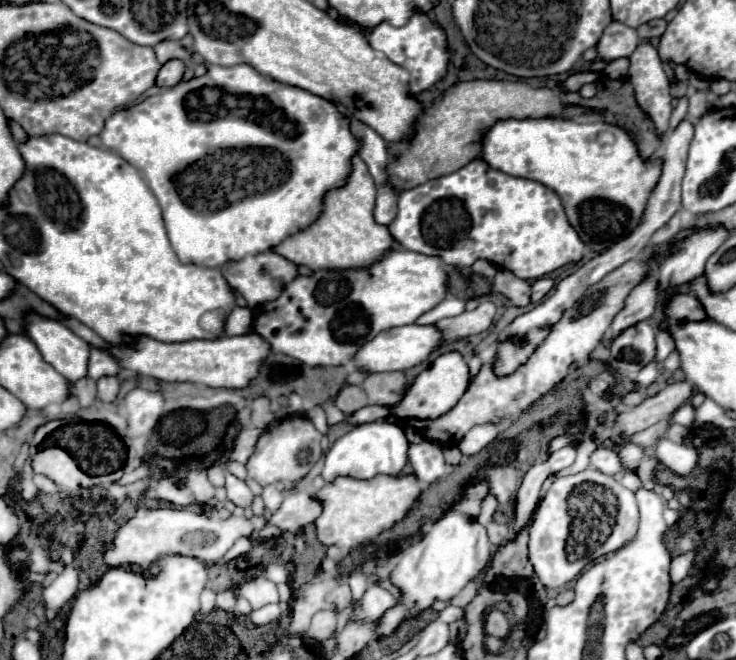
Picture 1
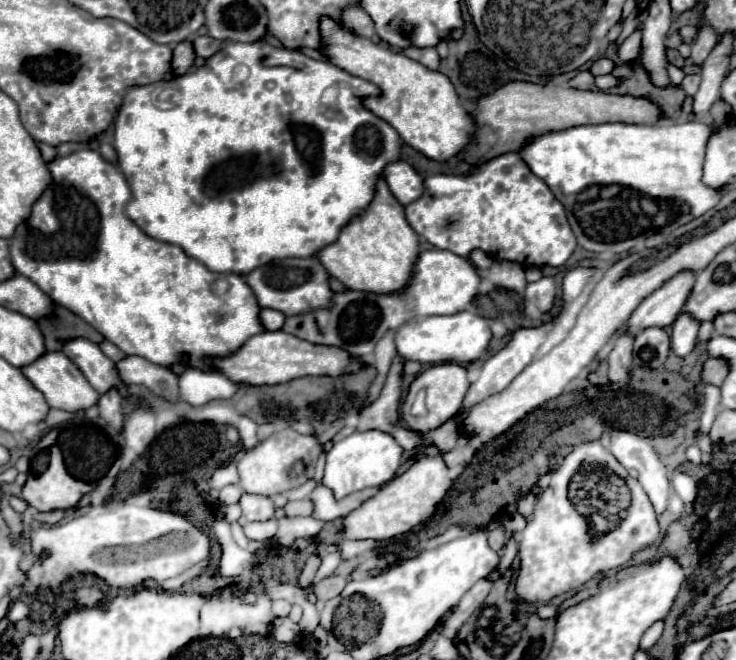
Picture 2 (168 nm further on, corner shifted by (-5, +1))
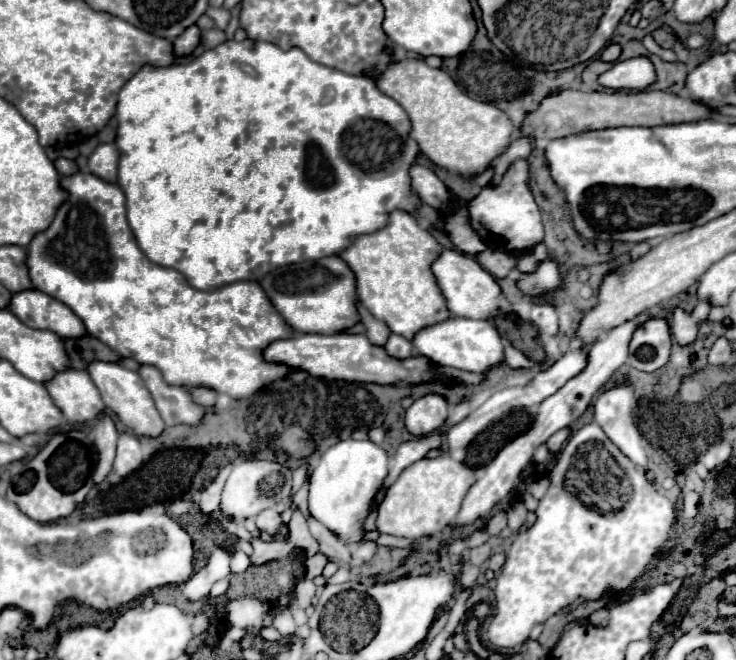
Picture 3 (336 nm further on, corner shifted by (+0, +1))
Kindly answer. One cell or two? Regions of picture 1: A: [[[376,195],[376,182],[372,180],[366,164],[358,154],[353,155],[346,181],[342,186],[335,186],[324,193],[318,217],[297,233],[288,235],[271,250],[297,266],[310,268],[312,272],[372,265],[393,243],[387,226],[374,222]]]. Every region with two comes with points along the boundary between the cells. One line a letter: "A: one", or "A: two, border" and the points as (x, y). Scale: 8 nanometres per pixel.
A: one

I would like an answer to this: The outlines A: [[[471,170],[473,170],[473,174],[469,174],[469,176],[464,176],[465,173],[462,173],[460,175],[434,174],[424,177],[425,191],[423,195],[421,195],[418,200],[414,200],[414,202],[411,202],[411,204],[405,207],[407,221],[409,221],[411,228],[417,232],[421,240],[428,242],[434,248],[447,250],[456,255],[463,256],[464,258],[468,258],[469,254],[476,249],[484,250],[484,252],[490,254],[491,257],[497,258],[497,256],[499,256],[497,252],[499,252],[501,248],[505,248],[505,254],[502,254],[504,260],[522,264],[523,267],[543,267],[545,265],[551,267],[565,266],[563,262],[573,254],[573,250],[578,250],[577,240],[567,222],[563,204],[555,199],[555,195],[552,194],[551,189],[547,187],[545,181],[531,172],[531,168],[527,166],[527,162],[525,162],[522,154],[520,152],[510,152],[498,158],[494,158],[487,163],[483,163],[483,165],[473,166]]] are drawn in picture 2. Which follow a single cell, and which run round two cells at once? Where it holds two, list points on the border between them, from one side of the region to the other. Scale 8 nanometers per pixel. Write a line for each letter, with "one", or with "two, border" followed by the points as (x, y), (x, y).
A: one

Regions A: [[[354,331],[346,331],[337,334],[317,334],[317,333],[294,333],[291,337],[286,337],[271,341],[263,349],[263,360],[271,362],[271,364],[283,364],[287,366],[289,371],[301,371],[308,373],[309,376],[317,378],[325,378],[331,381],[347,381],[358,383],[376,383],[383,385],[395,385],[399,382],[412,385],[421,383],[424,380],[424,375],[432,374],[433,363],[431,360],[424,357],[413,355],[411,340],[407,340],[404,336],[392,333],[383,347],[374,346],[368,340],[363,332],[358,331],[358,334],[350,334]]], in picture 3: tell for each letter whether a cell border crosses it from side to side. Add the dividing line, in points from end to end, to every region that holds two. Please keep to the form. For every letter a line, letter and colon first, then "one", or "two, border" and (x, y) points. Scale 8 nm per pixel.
A: two, border (383, 347), (391, 356), (397, 359), (404, 359), (412, 354)

